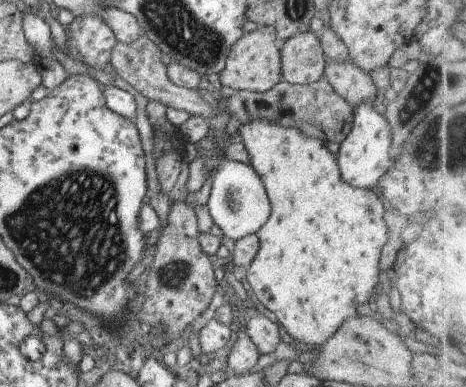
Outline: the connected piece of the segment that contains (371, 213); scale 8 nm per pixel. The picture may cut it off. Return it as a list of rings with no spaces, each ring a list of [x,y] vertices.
[[[256,117],[252,120],[237,123],[234,127],[234,130],[239,135],[239,139],[241,139],[240,143],[244,145],[245,151],[247,152],[248,163],[263,182],[263,187],[265,188],[270,205],[268,218],[256,231],[258,249],[246,269],[246,281],[249,283],[249,287],[259,300],[259,303],[267,311],[271,311],[275,315],[277,323],[281,324],[281,327],[287,331],[292,339],[297,339],[297,341],[302,341],[305,344],[320,345],[341,325],[344,319],[353,317],[356,314],[353,303],[367,301],[367,297],[371,295],[371,291],[373,291],[378,281],[377,261],[379,261],[379,253],[381,253],[381,248],[385,245],[388,236],[385,222],[383,221],[383,211],[387,206],[379,196],[376,196],[371,191],[360,190],[359,188],[347,185],[339,177],[335,157],[323,145],[322,141],[304,134],[299,128],[293,126],[293,123],[291,126],[285,127],[275,122],[270,122],[264,117]]]

